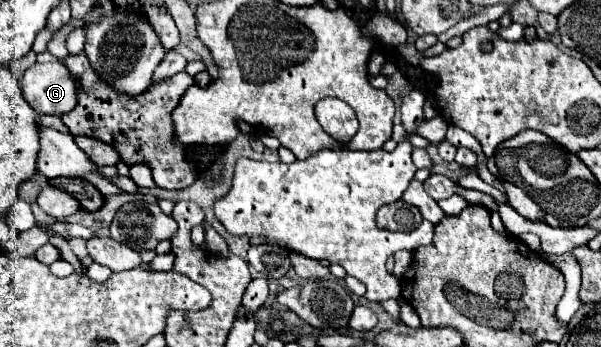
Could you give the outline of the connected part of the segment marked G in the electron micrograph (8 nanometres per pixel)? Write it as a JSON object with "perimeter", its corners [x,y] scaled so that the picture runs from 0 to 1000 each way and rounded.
{"perimeter":[[[106,179],[57,184],[40,207],[37,259],[43,294],[63,329],[113,329],[130,300],[130,254]]]}

